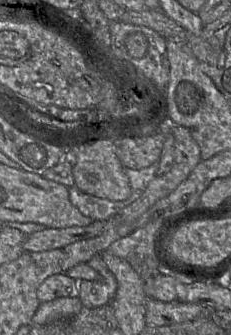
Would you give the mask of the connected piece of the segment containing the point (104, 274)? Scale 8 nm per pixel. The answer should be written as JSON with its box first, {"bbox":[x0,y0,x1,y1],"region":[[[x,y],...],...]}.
{"bbox":[77,254,117,308],"region":[[[96,254],[87,263],[99,274],[95,281],[77,280],[79,299],[86,308],[97,308],[111,303],[116,290],[117,281],[104,263],[101,254]]]}

